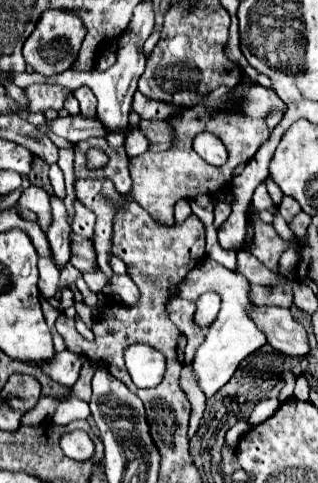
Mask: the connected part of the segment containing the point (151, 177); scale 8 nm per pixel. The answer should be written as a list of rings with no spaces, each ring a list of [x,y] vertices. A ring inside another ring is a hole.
[[[245,77],[235,89],[237,93],[227,95],[227,103],[223,107],[187,107],[181,109],[179,113],[171,115],[167,121],[175,131],[173,143],[167,151],[163,153],[143,153],[135,159],[131,159],[131,179],[133,179],[133,189],[131,195],[133,199],[147,209],[153,219],[157,221],[173,221],[173,205],[179,199],[193,199],[197,195],[209,195],[209,197],[217,197],[219,193],[227,191],[227,185],[231,183],[231,179],[235,177],[235,167],[241,161],[249,161],[249,157],[255,155],[261,139],[265,139],[265,135],[269,135],[267,123],[265,119],[253,119],[249,115],[245,115],[241,111],[241,95],[243,91],[247,91],[249,87],[253,87],[257,81],[251,77]],[[201,131],[209,131],[213,135],[217,135],[223,145],[229,151],[229,161],[223,167],[215,167],[209,165],[205,159],[201,159],[195,151],[193,151],[193,139],[195,135],[199,135]]]

